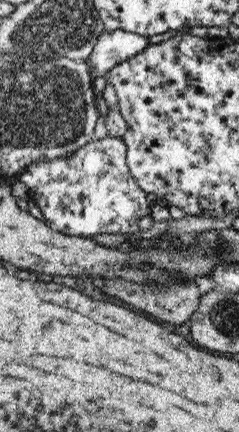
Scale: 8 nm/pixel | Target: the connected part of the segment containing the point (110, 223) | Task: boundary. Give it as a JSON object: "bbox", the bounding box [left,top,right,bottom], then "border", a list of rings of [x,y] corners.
{"bbox":[20,136,150,236],"border":[[[107,136],[78,149],[71,156],[29,165],[20,181],[29,189],[32,203],[40,207],[53,228],[67,236],[135,234],[138,219],[149,215],[150,195],[142,191],[127,166],[123,139]]]}

